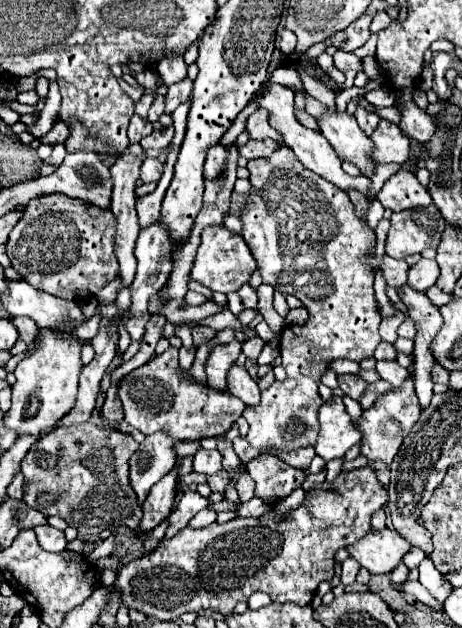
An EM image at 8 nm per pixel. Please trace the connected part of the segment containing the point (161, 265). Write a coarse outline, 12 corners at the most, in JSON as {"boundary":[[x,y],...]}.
{"boundary":[[157,221],[139,233],[131,283],[131,341],[143,337],[147,301],[171,273],[169,237]]}

